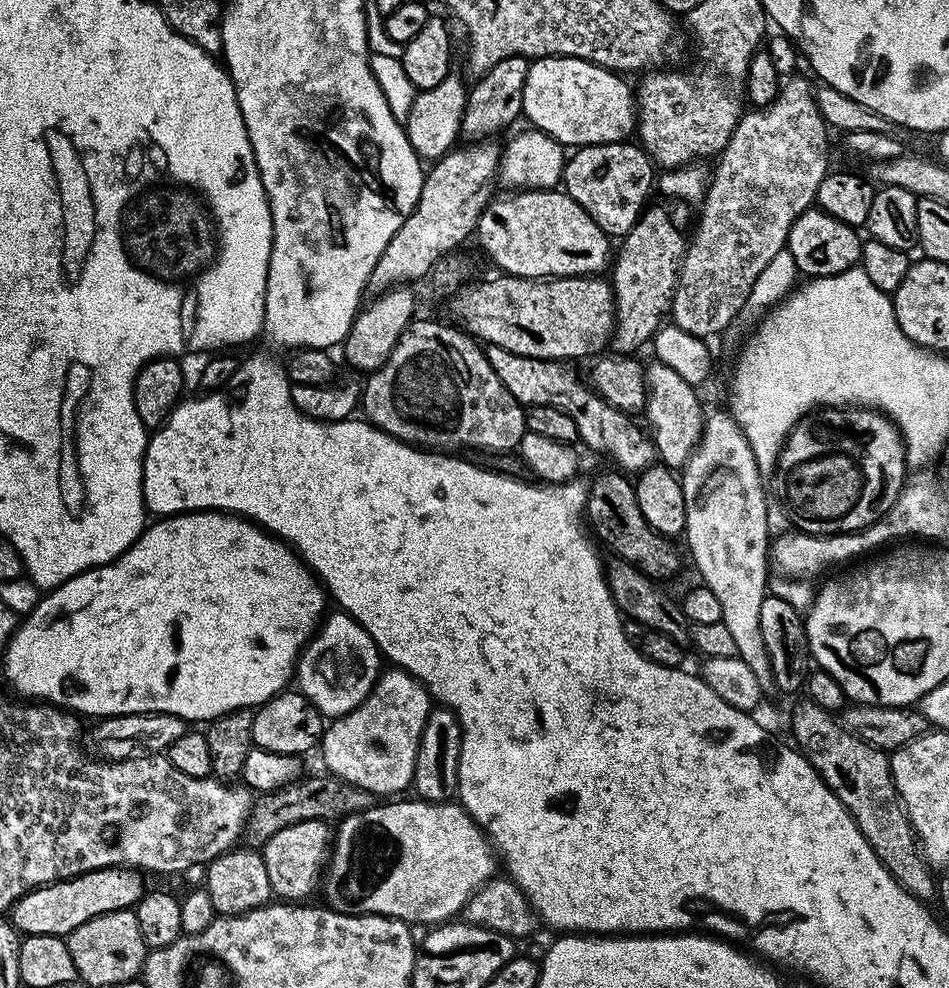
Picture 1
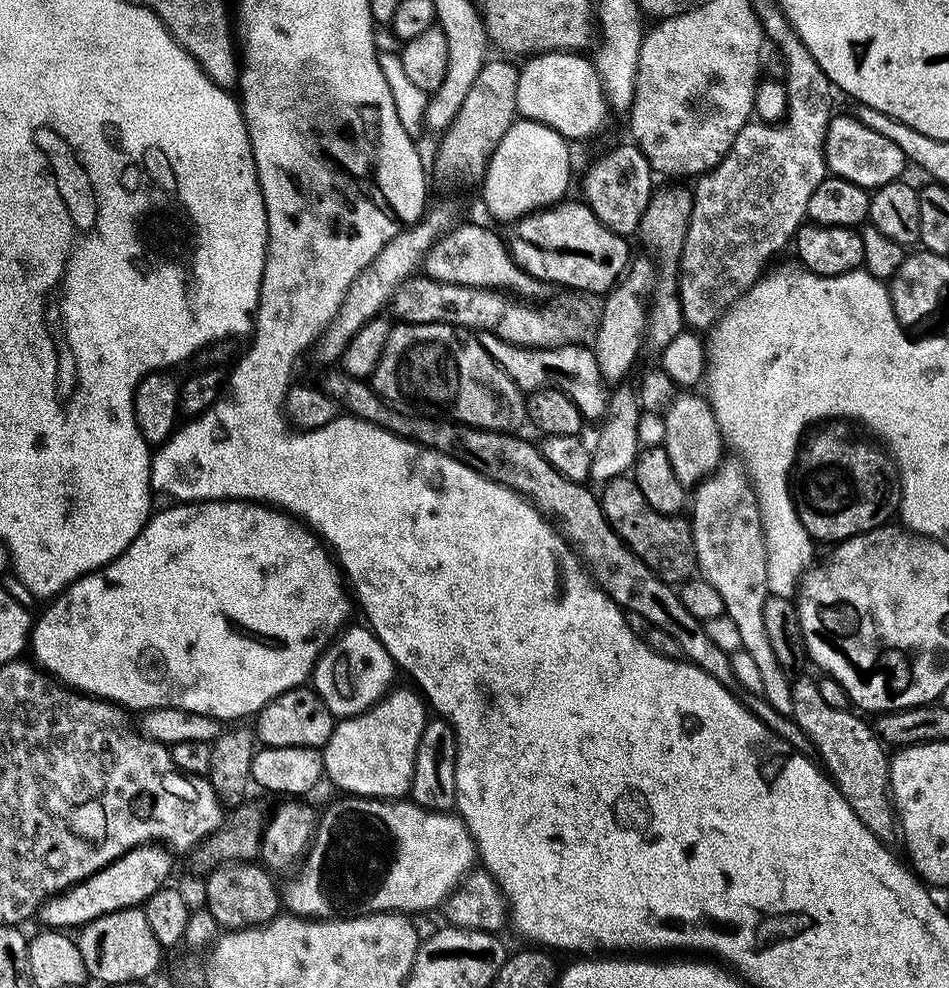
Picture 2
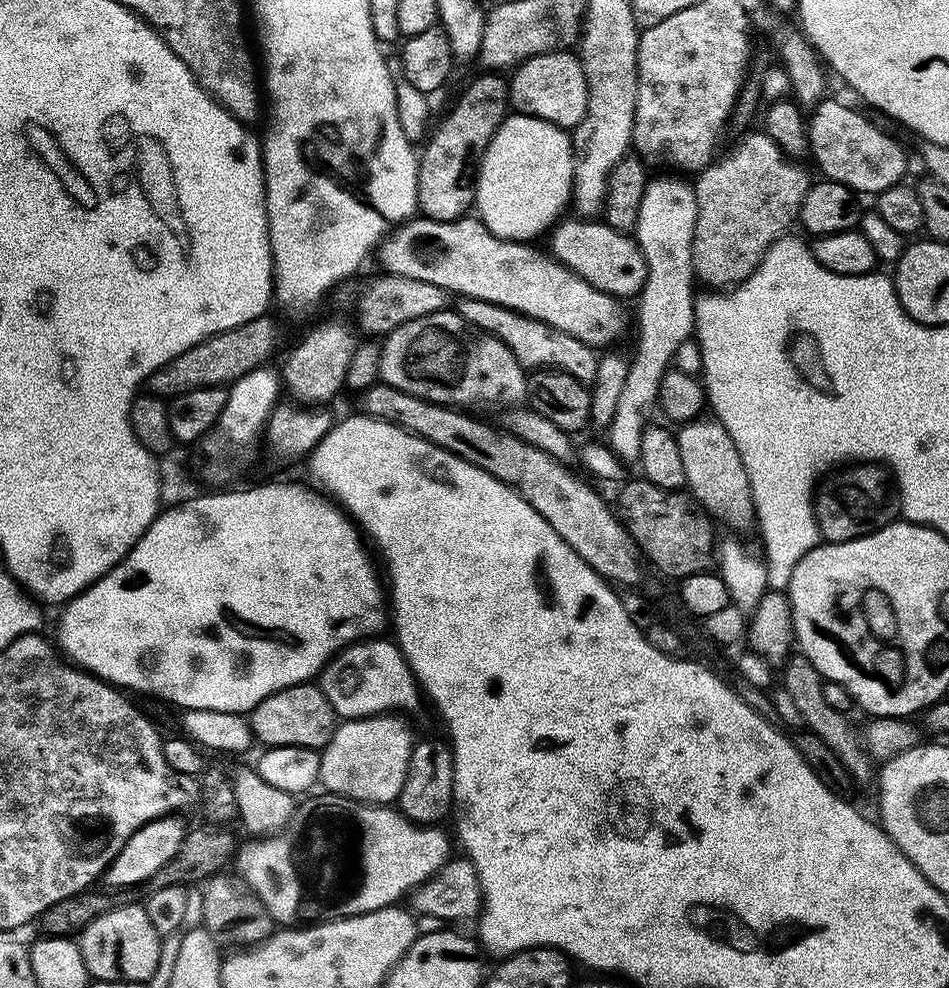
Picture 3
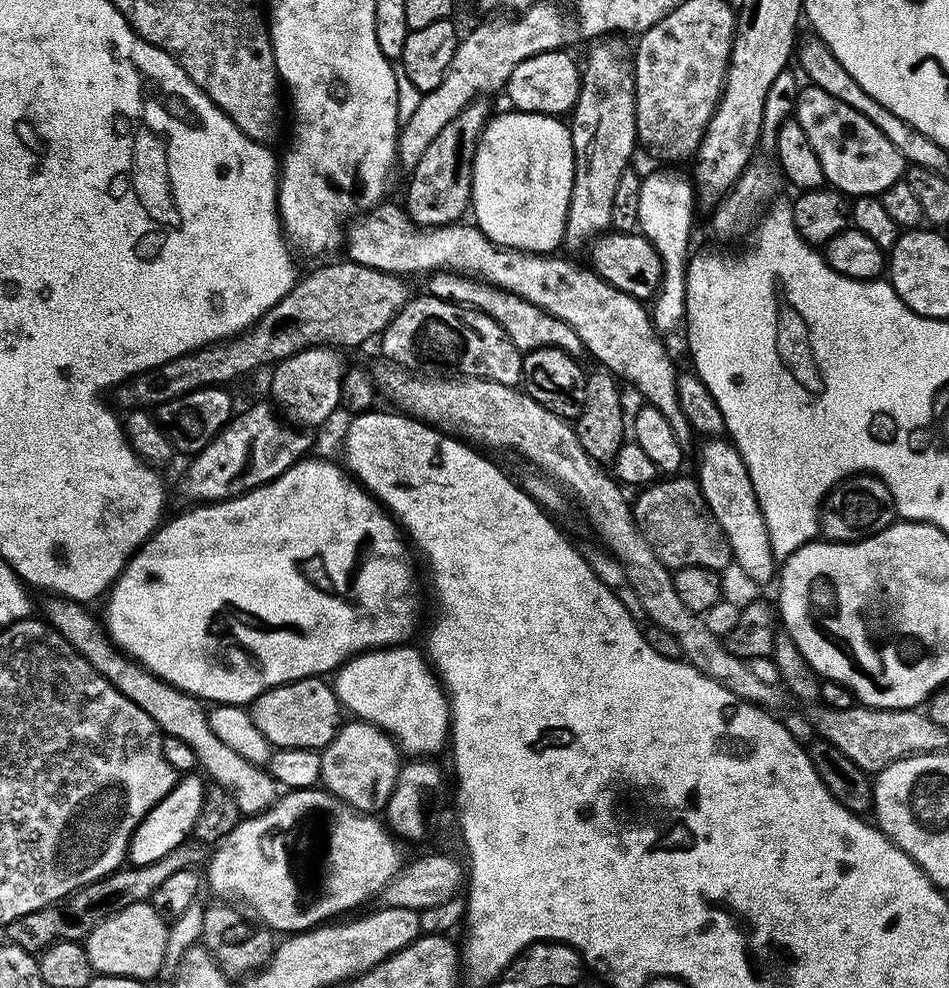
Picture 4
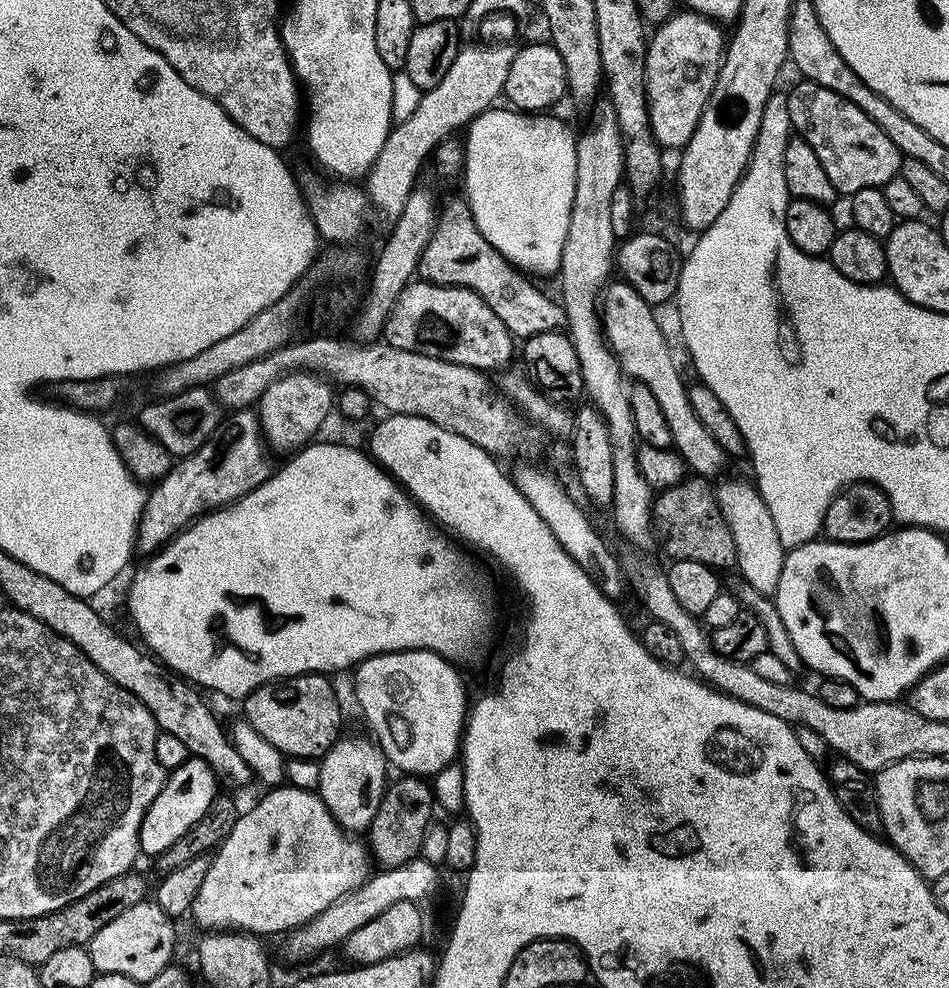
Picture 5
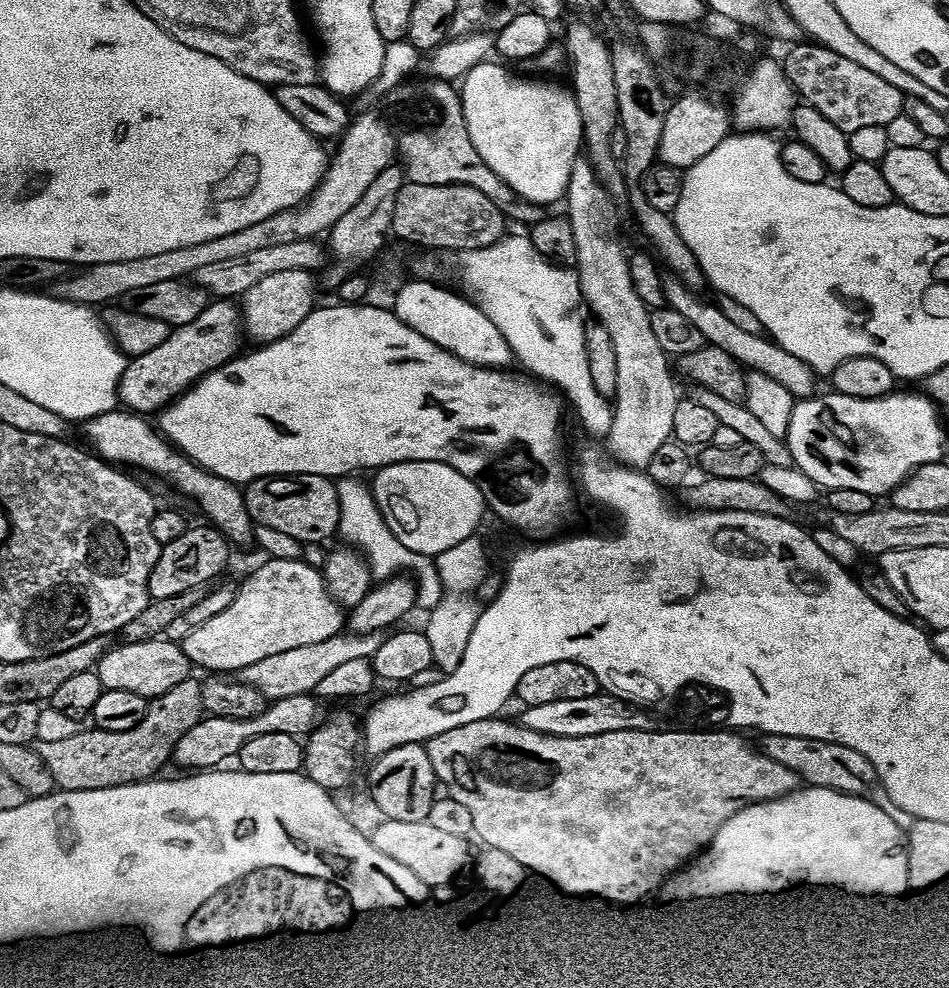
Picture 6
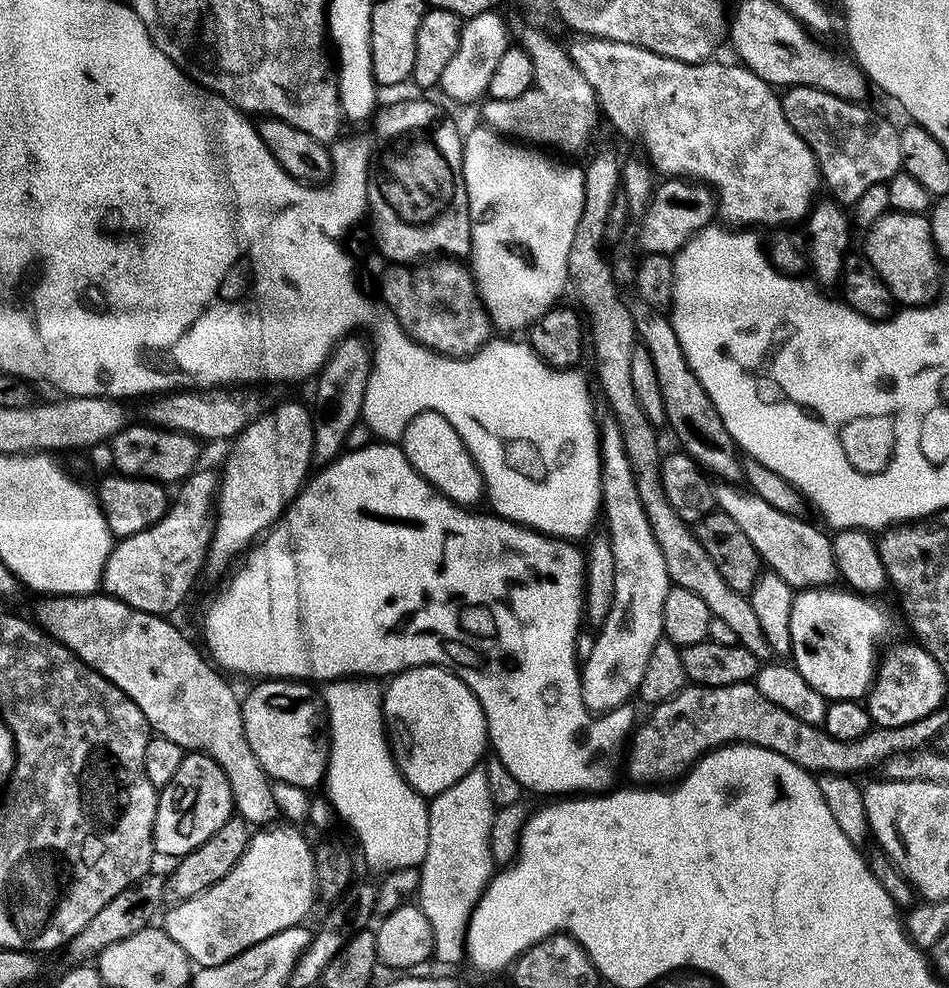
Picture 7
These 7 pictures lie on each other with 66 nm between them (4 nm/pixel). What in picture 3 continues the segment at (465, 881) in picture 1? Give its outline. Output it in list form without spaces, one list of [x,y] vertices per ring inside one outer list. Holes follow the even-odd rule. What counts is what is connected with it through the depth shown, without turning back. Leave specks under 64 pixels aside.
[[[323,794],[316,796],[313,800],[308,800],[299,805],[290,823],[279,832],[259,838],[249,839],[249,844],[239,849],[234,857],[234,868],[238,873],[239,879],[243,880],[249,888],[255,892],[256,896],[266,906],[268,913],[271,914],[273,921],[280,926],[292,926],[297,922],[320,922],[323,920],[339,920],[346,916],[361,916],[374,910],[390,908],[401,903],[400,900],[416,891],[422,884],[428,883],[433,876],[439,873],[453,855],[452,844],[448,841],[448,836],[440,826],[425,826],[409,820],[403,813],[392,806],[381,806],[379,804],[360,803],[357,800],[348,799],[347,796],[339,794]]]

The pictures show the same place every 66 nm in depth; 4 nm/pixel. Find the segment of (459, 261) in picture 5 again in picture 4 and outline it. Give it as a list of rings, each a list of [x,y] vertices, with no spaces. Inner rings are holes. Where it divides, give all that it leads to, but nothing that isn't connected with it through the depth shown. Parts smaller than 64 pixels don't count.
[[[444,274],[440,277],[442,277],[440,285],[434,288],[435,295],[442,300],[452,300],[460,298],[456,296],[464,296],[463,303],[467,307],[484,312],[490,318],[494,318],[494,322],[498,322],[498,326],[502,326],[502,330],[506,330],[506,334],[521,353],[532,352],[536,348],[554,347],[561,348],[562,351],[566,351],[576,358],[584,352],[584,343],[580,341],[578,334],[574,334],[570,325],[560,321],[558,317],[544,312],[529,301],[521,300],[514,293],[489,286],[476,278],[465,278],[460,274]]]

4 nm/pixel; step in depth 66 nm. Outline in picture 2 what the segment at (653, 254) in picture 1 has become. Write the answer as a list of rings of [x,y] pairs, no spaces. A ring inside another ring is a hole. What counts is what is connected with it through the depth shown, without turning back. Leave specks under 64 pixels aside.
[[[637,255],[631,261],[628,272],[602,300],[604,309],[600,312],[600,324],[597,332],[595,329],[592,346],[599,373],[608,384],[618,384],[626,380],[625,377],[645,345],[648,307],[652,299],[652,287],[655,286],[657,265],[647,255],[644,256]]]

